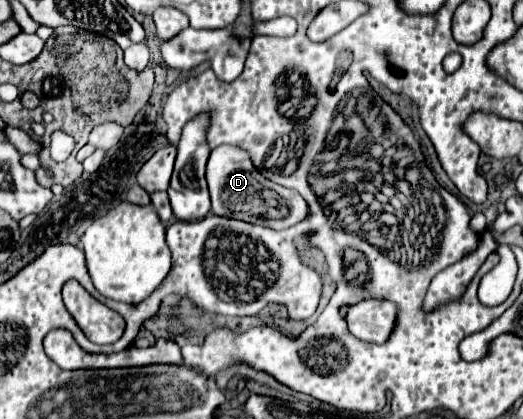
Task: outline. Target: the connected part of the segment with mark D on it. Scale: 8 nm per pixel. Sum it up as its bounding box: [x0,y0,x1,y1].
[206,144,308,230]

